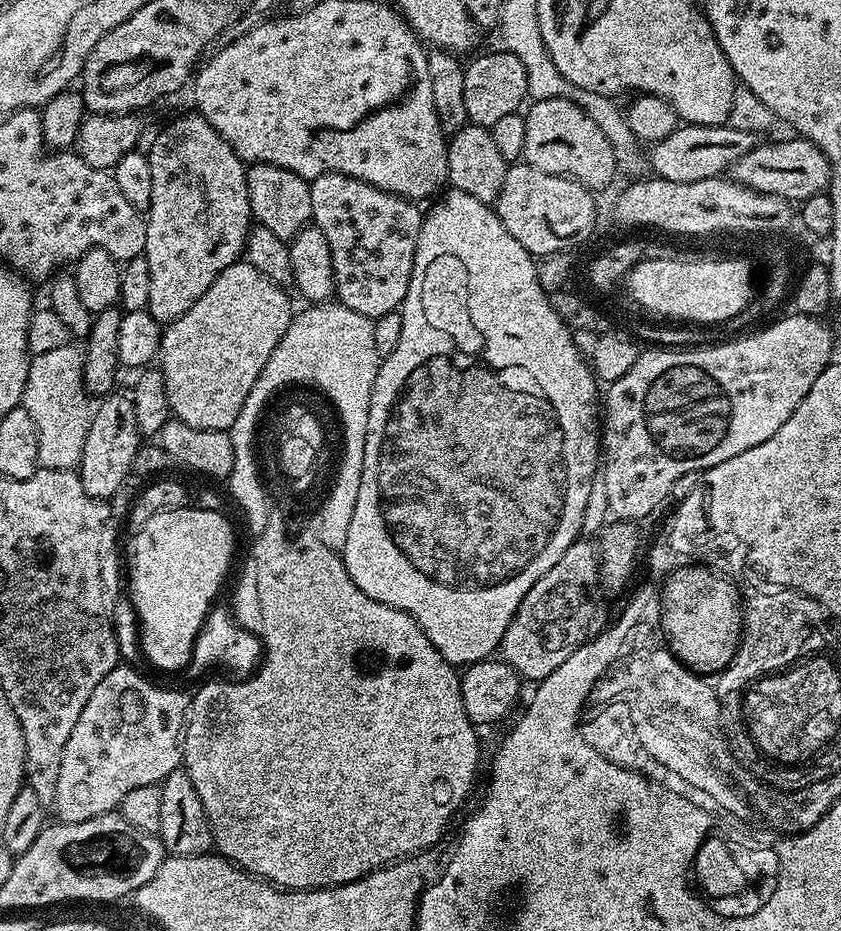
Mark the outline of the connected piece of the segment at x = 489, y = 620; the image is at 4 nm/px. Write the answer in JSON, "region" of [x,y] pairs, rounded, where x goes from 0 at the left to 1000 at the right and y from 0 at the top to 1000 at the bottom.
{"region":[[[543,202],[529,205],[518,217],[520,219],[510,228],[508,224],[503,229],[504,237],[497,251],[497,264],[492,273],[488,307],[476,335],[478,363],[473,363],[473,372],[468,372],[465,380],[453,386],[452,396],[447,400],[447,405],[445,406],[445,415],[440,423],[438,456],[435,458],[430,513],[426,522],[426,539],[421,539],[421,556],[416,556],[416,570],[411,574],[411,586],[407,591],[407,600],[411,612],[416,617],[416,621],[426,629],[426,634],[430,634],[440,642],[445,642],[459,651],[472,653],[492,663],[499,676],[507,681],[507,685],[511,685],[511,690],[518,695],[521,702],[526,702],[526,707],[530,707],[533,713],[555,715],[570,709],[581,708],[593,697],[597,690],[597,681],[602,681],[602,672],[606,672],[606,668],[611,664],[621,642],[625,642],[630,629],[635,629],[635,625],[640,625],[640,621],[644,621],[644,617],[649,617],[649,612],[654,612],[654,608],[659,608],[659,604],[663,604],[663,599],[668,599],[668,595],[673,595],[675,588],[691,575],[693,552],[697,550],[702,522],[716,494],[716,455],[711,450],[711,425],[709,430],[711,409],[702,394],[700,388],[696,383],[694,387],[690,383],[690,374],[680,366],[680,362],[683,362],[681,354],[660,335],[660,331],[653,322],[653,315],[647,315],[647,309],[642,306],[642,296],[637,293],[639,280],[633,272],[623,267],[621,260],[616,260],[616,256],[611,256],[611,251],[606,251],[606,247],[602,247],[602,243],[597,243],[597,238],[591,234],[589,222],[585,219],[574,219],[568,213],[559,213],[559,208],[549,208],[549,204]]]}

